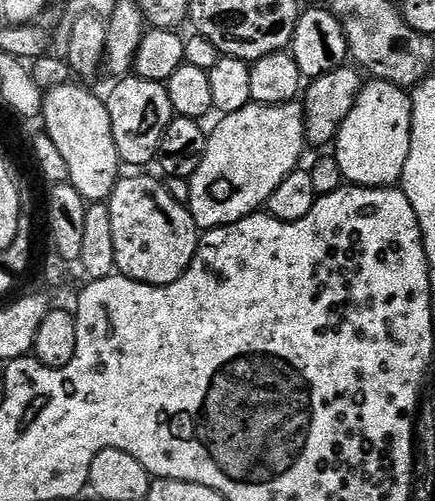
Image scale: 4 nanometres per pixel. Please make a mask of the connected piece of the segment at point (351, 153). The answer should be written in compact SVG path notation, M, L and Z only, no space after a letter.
M377 80L369 81L363 87L336 139L336 157L347 183L390 188L401 179L410 151L413 111L411 95L403 87Z

